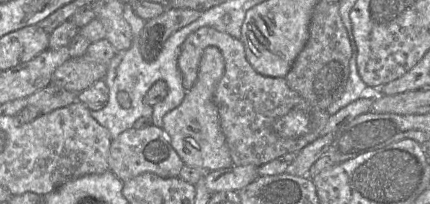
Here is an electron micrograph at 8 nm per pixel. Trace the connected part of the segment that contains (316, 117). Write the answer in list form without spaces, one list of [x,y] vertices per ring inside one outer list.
[[[202,27],[194,31],[181,46],[178,57],[178,68],[186,91],[195,85],[198,79],[202,55],[209,46],[217,47],[225,60],[225,71],[216,86],[214,102],[218,109],[220,126],[226,138],[234,165],[242,166],[251,164],[259,167],[287,153],[298,153],[306,145],[322,135],[322,131],[330,117],[327,111],[307,102],[289,87],[285,78],[267,77],[256,72],[246,58],[243,42],[228,33],[220,32],[212,27]]]

